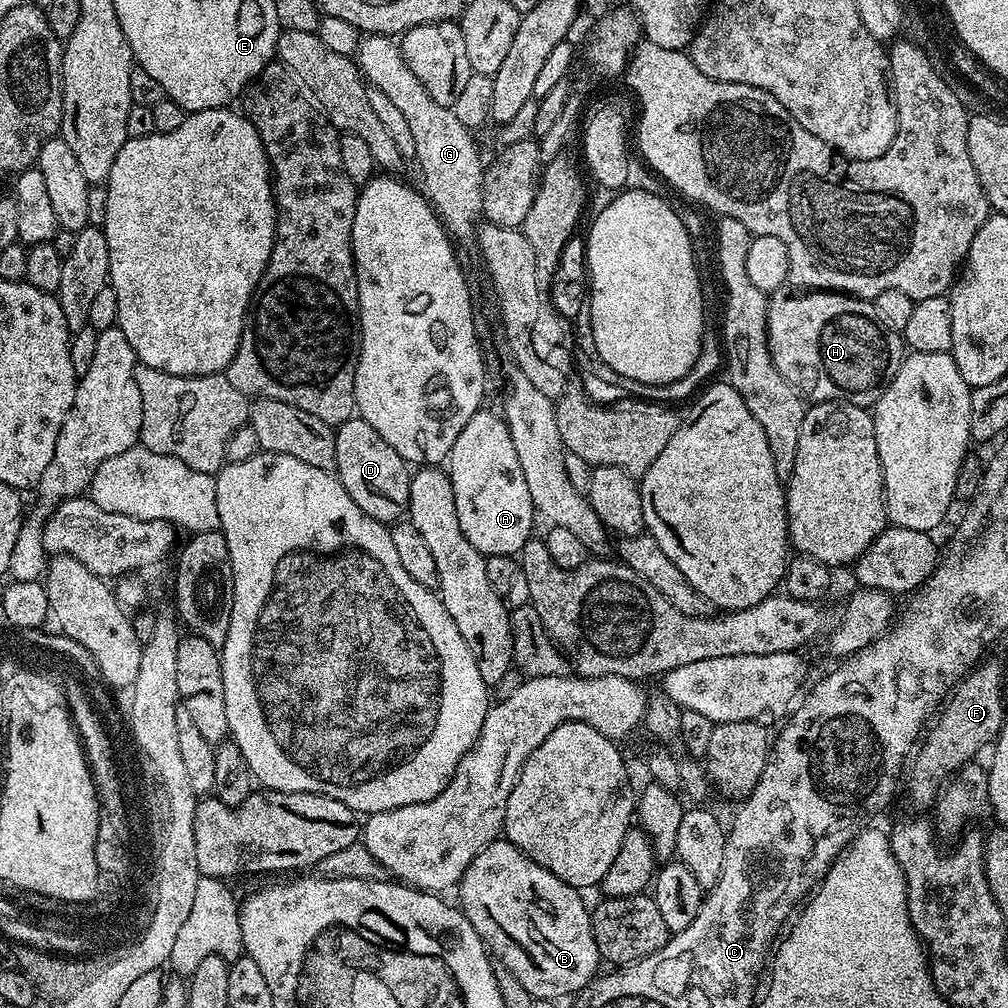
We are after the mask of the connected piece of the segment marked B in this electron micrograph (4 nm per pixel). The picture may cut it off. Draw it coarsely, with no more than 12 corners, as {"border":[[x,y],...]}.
{"border":[[506,838],[466,866],[458,907],[536,1000],[592,983],[579,891]]}

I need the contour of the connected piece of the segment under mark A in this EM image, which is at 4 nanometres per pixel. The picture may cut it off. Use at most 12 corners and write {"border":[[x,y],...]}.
{"border":[[476,412],[448,455],[458,526],[516,556],[534,509],[503,415]]}

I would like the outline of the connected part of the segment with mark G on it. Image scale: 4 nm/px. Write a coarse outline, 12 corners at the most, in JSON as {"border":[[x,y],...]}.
{"border":[[393,37],[358,67],[406,118],[423,191],[457,241],[482,220],[486,167]]}

